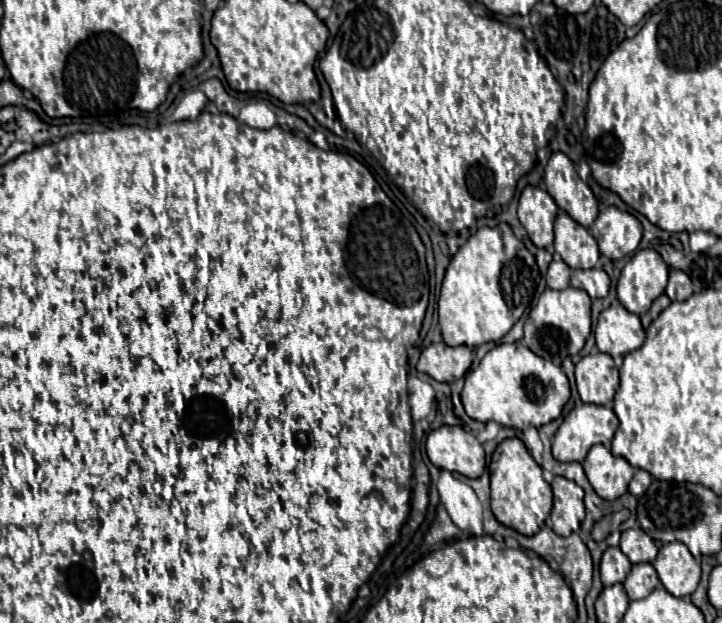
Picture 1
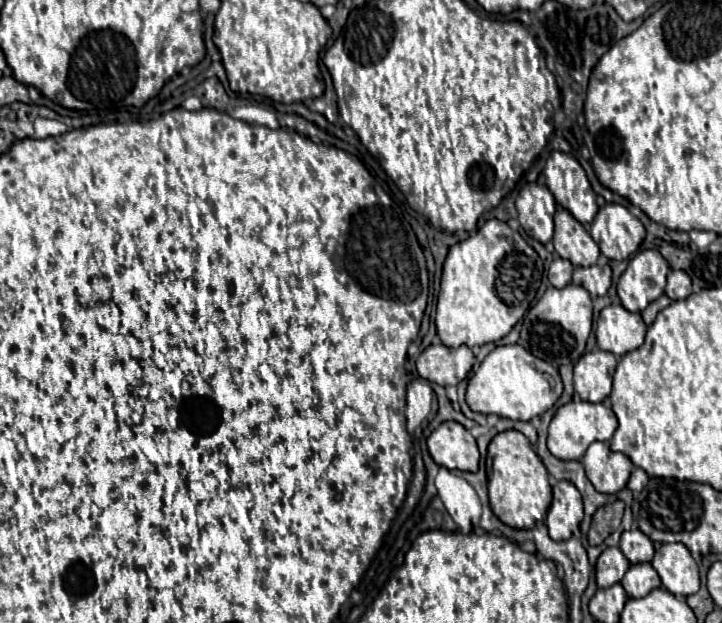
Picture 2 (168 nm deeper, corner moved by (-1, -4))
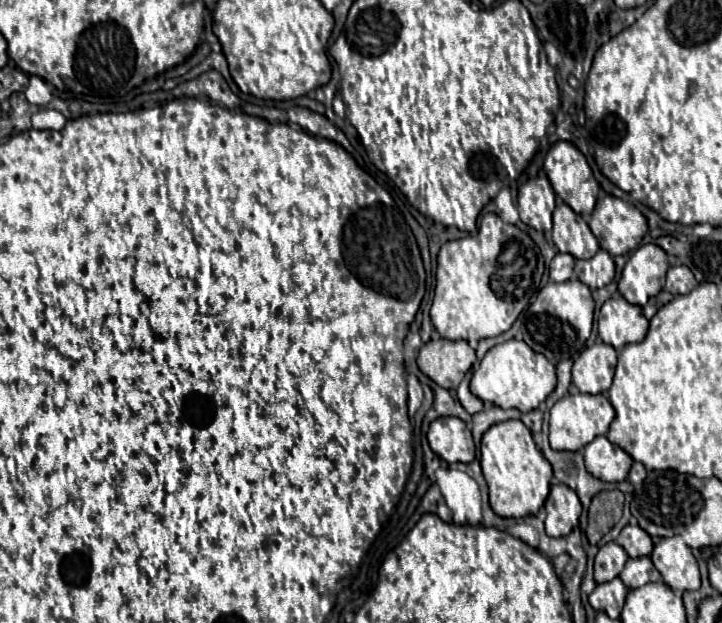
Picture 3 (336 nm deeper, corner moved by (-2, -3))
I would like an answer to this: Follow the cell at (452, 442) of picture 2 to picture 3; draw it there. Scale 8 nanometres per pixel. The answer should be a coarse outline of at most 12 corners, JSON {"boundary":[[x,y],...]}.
{"boundary":[[458,417],[432,421],[428,443],[448,463],[472,463],[472,433]]}

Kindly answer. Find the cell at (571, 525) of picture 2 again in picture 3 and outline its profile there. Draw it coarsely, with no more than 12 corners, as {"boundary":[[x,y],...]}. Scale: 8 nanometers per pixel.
{"boundary":[[552,485],[546,535],[564,537],[578,525],[580,499],[568,485]]}

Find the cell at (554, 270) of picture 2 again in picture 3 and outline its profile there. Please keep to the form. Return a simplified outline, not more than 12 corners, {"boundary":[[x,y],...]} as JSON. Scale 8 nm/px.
{"boundary":[[556,253],[550,263],[552,281],[568,281],[574,271],[574,257]]}

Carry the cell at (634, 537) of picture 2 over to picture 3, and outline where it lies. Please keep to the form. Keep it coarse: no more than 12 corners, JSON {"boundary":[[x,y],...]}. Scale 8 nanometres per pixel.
{"boundary":[[626,525],[618,545],[634,557],[652,553],[652,539],[638,525]]}

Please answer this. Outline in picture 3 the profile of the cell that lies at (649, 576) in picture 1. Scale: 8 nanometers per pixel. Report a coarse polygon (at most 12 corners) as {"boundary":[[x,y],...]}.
{"boundary":[[650,557],[628,559],[620,579],[628,589],[662,581]]}

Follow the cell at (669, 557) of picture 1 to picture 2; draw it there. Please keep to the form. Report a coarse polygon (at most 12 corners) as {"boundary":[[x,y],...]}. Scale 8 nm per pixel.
{"boundary":[[681,542],[661,544],[651,560],[675,596],[699,590],[699,568]]}

